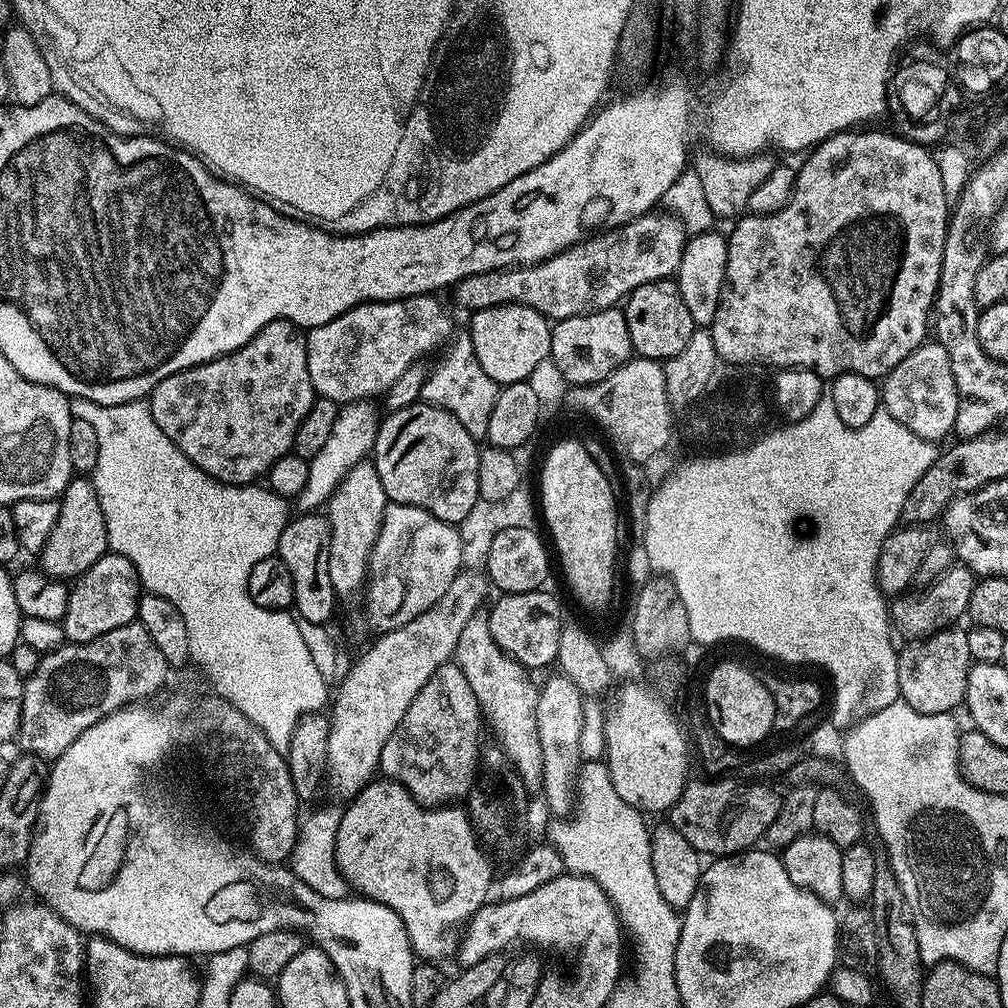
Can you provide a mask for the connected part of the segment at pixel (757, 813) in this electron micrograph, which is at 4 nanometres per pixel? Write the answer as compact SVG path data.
M689 779L684 785L682 794L678 802L669 808L666 813L667 823L672 825L694 850L708 858L719 858L722 856L734 856L738 852L747 852L753 846L759 845L765 839L770 822L778 818L781 797L776 796L772 788L767 788L764 784L748 784L745 788L731 788L728 784L711 784L711 779L695 780Z

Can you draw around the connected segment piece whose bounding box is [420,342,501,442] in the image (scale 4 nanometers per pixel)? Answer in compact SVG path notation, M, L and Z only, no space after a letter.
M471 343L454 344L443 349L444 357L437 362L436 369L425 375L420 400L436 408L445 408L447 412L454 414L454 418L462 422L466 434L470 434L480 442L488 435L490 413L494 410L494 402L498 398L501 385L496 384L494 378L486 374L486 370L482 370Z

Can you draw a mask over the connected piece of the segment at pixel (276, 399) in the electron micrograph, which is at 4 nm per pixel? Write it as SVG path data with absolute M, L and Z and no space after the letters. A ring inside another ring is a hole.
M288 320L270 322L261 332L254 334L238 350L228 352L205 364L195 364L181 372L170 374L154 386L150 403L158 430L194 462L208 476L224 484L251 485L267 473L278 458L292 452L294 434L310 410L316 392L310 382L306 366L306 336L297 325Z

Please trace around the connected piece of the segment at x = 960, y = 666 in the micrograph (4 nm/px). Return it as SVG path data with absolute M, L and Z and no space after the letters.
M953 626L932 632L929 636L924 637L923 640L905 643L903 645L905 648L901 647L899 649L897 658L899 699L909 704L920 714L955 713L957 711L956 707L961 707L964 704L966 678L974 663L970 654L970 646L966 646L967 637L968 633L963 627L960 629L960 626Z

